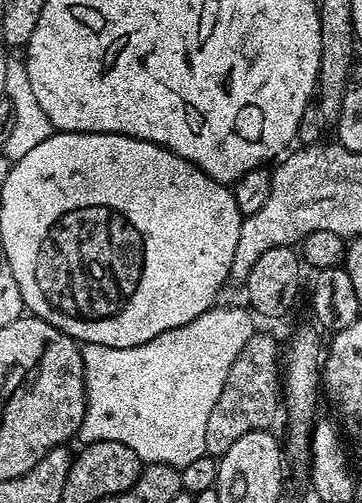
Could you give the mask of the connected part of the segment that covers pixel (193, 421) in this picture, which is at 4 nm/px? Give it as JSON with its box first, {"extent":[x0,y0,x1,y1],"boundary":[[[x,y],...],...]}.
{"extent":[78,307,254,469],"boundary":[[[240,307],[209,309],[194,321],[170,329],[137,347],[83,344],[84,396],[88,398],[88,408],[78,432],[79,438],[84,438],[85,444],[118,441],[134,449],[145,464],[169,463],[174,468],[184,469],[187,463],[205,458],[206,421],[210,421],[210,409],[214,409],[222,389],[228,384],[230,365],[234,365],[238,353],[242,353],[246,341],[254,334],[253,316],[245,311]]]}

